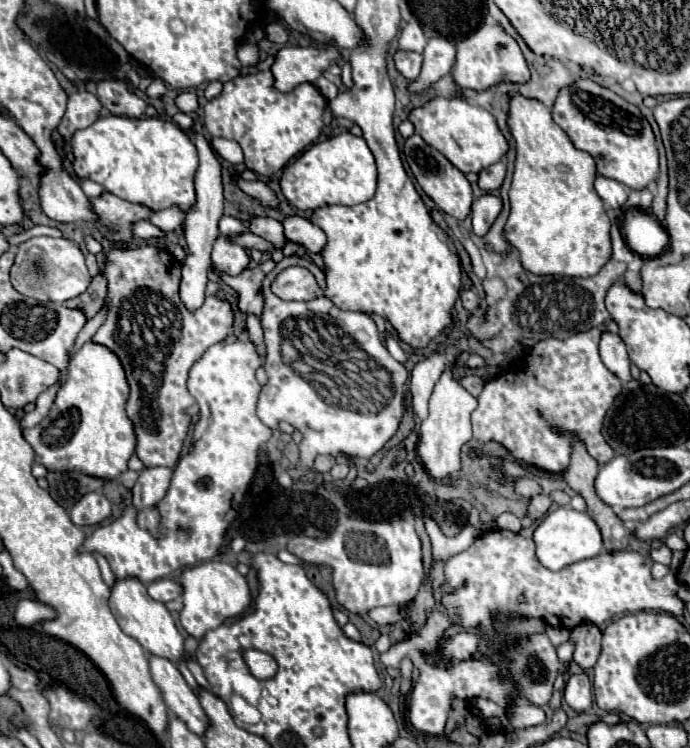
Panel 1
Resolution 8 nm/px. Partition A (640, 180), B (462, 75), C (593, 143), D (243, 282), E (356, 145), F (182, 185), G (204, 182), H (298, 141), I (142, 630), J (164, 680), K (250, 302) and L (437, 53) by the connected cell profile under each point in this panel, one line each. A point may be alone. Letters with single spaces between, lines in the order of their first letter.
A C
B
D K
E
F
G
H
I
J
L

